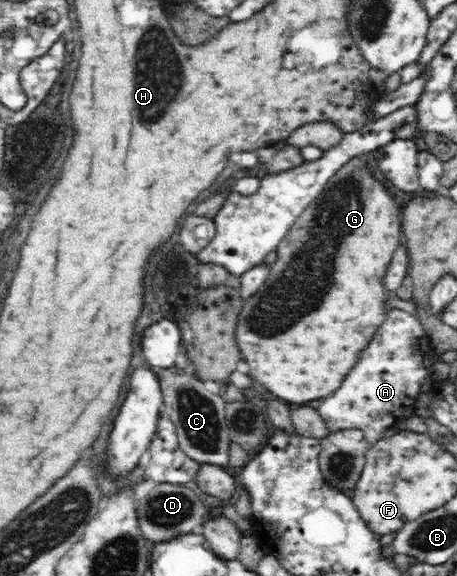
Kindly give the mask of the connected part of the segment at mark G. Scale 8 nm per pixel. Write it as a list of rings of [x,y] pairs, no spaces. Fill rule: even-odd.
[[[358,155],[351,158],[342,168],[328,180],[326,187],[322,193],[314,199],[314,201],[306,207],[301,216],[291,225],[286,237],[278,244],[275,249],[276,259],[271,263],[268,279],[264,281],[262,287],[243,301],[243,309],[239,313],[236,329],[236,342],[241,353],[242,364],[244,368],[250,367],[245,371],[250,371],[252,377],[266,387],[272,395],[286,399],[290,403],[306,403],[318,397],[328,397],[330,393],[334,393],[338,389],[338,385],[342,385],[346,373],[350,373],[350,369],[354,367],[354,361],[358,361],[358,349],[366,349],[366,345],[372,341],[378,325],[382,325],[383,318],[390,311],[387,305],[388,290],[384,288],[384,275],[386,275],[387,266],[390,265],[392,255],[396,248],[400,245],[402,239],[402,231],[398,227],[398,209],[394,199],[390,197],[390,193],[386,193],[384,185],[380,181],[376,181],[372,177],[370,171],[370,159],[372,155]]]

